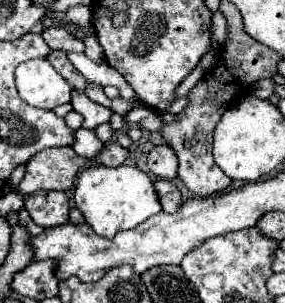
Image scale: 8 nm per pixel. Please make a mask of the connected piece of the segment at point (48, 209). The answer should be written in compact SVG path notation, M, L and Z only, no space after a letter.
M40 191L24 197L24 209L36 225L50 229L68 223L70 199L62 191Z

